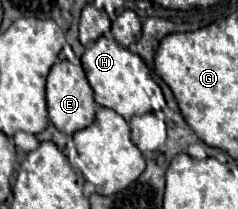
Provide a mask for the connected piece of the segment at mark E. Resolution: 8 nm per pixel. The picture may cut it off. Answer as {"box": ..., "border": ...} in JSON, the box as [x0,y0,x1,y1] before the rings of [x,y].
{"box":[46,61,96,135],"border":[[[58,61],[52,65],[52,69],[46,77],[46,101],[48,101],[50,122],[54,123],[54,127],[58,131],[62,131],[66,135],[80,131],[94,121],[96,101],[94,101],[92,87],[88,85],[84,69],[78,65],[72,65],[70,61]]]}

